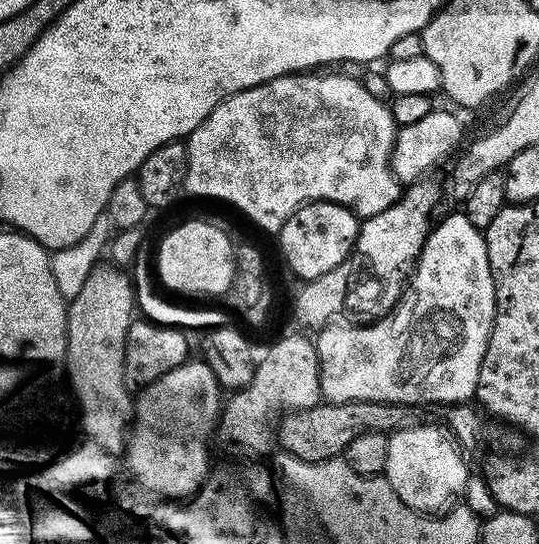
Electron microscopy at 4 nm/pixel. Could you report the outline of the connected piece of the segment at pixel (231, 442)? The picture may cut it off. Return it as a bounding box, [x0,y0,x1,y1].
[216,333,322,457]

